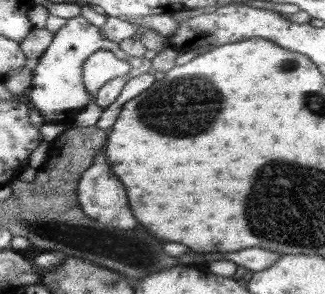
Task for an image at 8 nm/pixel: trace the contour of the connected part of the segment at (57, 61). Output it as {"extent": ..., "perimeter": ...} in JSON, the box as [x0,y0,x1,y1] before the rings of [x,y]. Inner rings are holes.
{"extent":[27,17,155,120],"perimeter":[[[75,17],[68,19],[66,25],[63,25],[56,33],[53,42],[49,48],[43,52],[42,57],[39,59],[38,64],[33,69],[33,77],[31,87],[27,93],[31,100],[32,108],[43,114],[49,120],[71,120],[73,119],[87,104],[95,102],[102,109],[114,104],[119,95],[123,92],[123,88],[127,82],[138,78],[139,76],[152,73],[155,69],[153,60],[144,57],[136,57],[135,55],[128,55],[122,49],[120,43],[113,42],[107,37],[104,37],[102,27],[97,28],[93,26],[89,20],[83,17]],[[98,50],[108,50],[114,52],[117,58],[121,60],[128,60],[131,64],[131,70],[126,77],[115,78],[111,82],[107,82],[97,96],[92,96],[85,86],[85,79],[83,79],[83,70],[87,59]]]}

